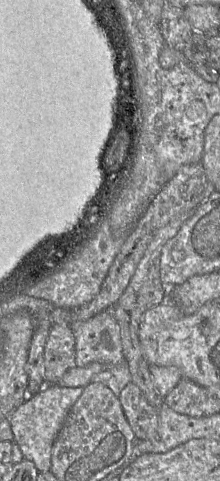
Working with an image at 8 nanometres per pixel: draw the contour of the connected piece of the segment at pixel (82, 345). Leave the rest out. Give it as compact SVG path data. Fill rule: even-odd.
M111 310L99 313L93 318L73 323L71 326L75 337L76 366L86 367L98 362L106 369L92 377L93 383L101 383L108 387L119 398L124 387L131 382L131 374L123 356L119 326Z

